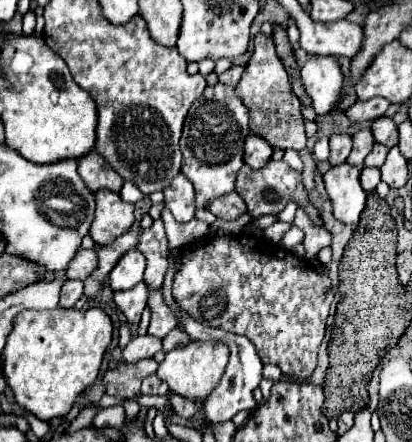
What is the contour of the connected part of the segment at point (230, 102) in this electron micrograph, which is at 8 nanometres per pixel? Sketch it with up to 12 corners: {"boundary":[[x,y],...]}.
{"boundary":[[206,87],[180,139],[196,209],[234,191],[248,107]]}

